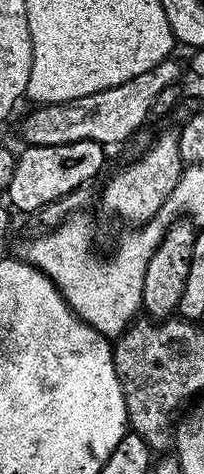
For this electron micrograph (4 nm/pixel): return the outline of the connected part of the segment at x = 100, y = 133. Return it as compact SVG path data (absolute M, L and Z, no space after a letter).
M168 59L145 71L145 75L129 79L129 83L121 83L117 87L109 87L105 91L97 91L93 95L62 101L56 105L39 105L23 121L24 142L27 145L60 145L96 141L104 147L119 145L122 141L123 144L130 142L144 128L147 116L152 116L157 95L161 95L165 87L179 85L179 76L182 73L183 69L175 59Z

